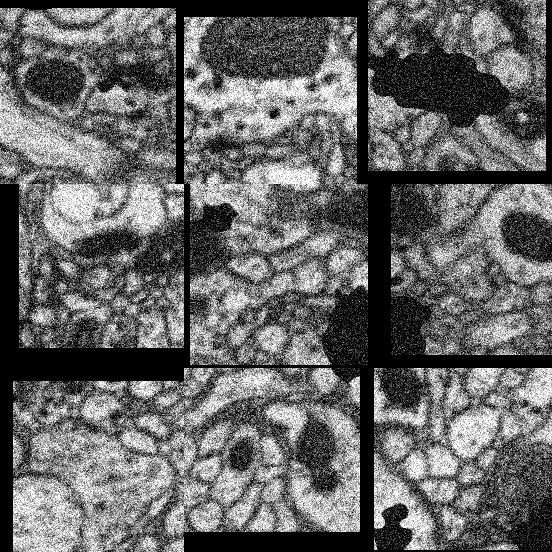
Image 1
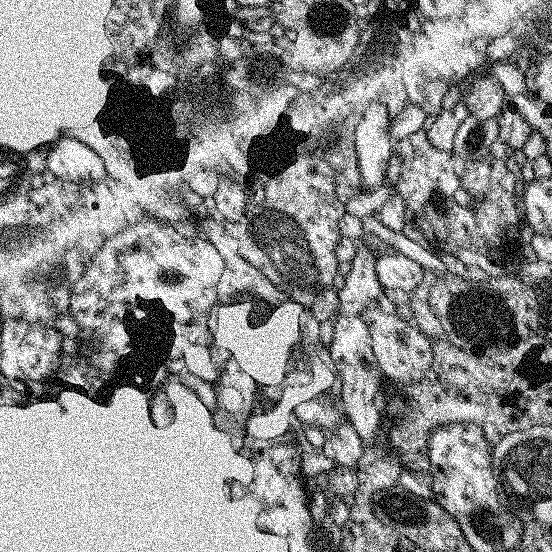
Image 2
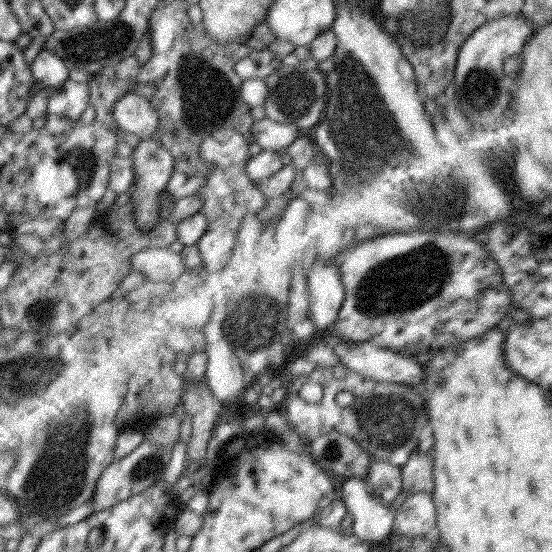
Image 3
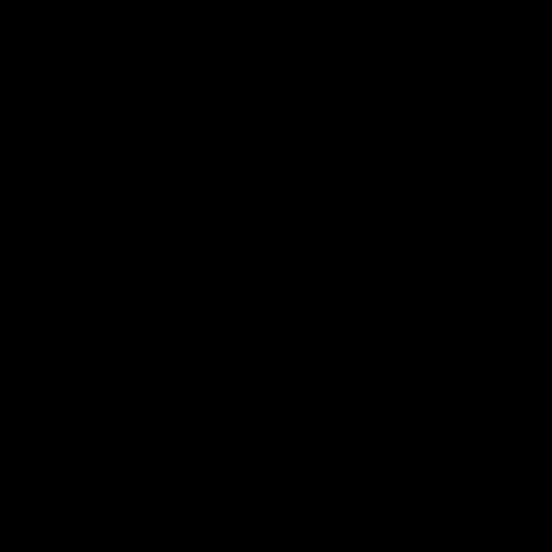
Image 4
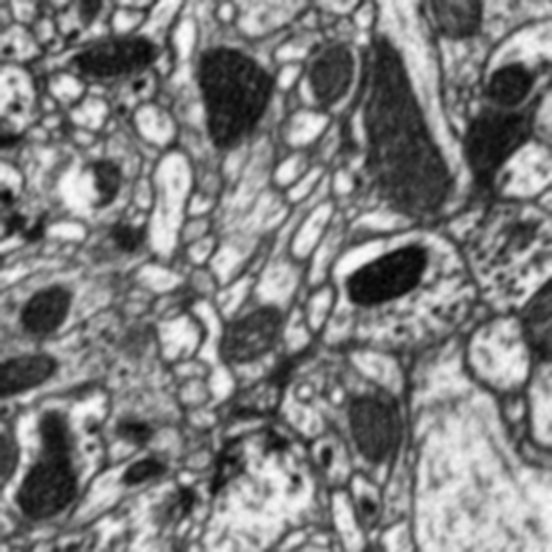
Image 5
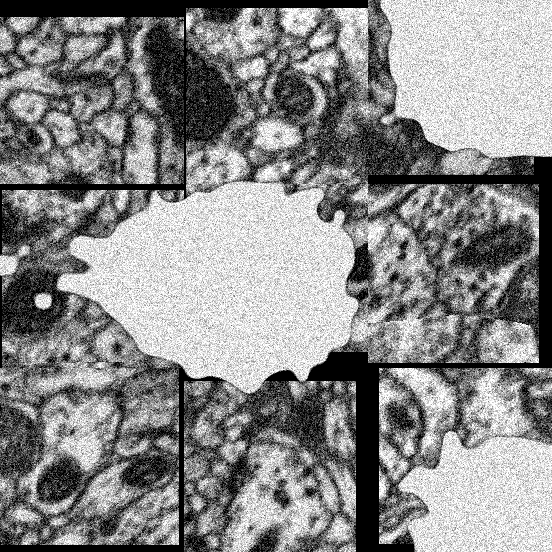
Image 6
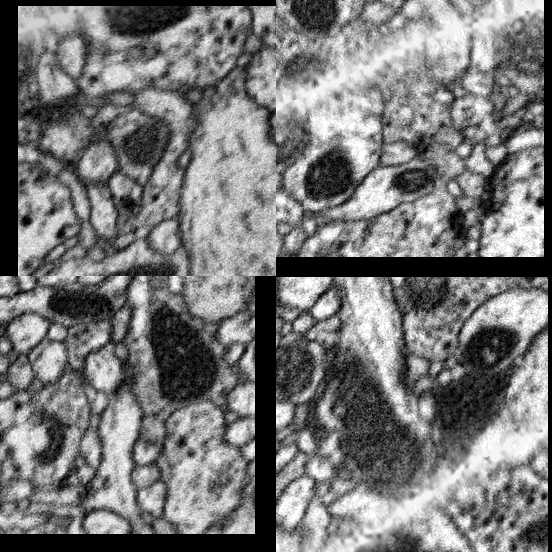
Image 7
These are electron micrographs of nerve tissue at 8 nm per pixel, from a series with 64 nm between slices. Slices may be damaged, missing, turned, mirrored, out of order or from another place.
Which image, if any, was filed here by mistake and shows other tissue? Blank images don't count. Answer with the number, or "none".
1

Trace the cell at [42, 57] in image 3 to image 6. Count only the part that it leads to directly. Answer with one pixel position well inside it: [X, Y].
[25, 106]

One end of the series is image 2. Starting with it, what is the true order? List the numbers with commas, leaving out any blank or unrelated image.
2, 6, 7, 5, 3

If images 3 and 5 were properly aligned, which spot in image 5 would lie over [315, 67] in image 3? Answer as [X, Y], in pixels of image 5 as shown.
[354, 40]

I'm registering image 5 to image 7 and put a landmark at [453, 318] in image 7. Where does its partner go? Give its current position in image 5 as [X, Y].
[481, 46]

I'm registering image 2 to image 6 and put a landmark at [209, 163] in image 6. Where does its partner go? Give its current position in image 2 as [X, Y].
[306, 174]

